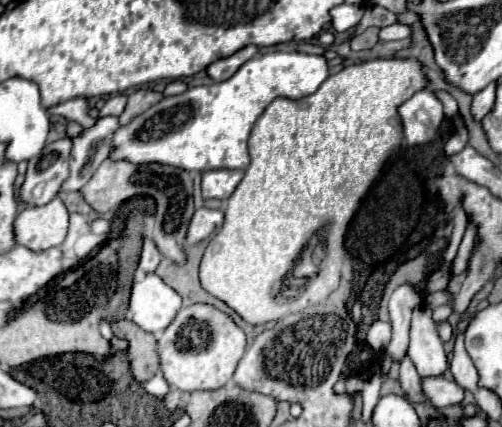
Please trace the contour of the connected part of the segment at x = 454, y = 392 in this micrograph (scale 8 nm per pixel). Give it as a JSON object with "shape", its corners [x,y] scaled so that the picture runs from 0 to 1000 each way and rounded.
{"shape":[[[875,881],[875,885],[847,885],[839,899],[843,899],[847,927],[855,932],[855,941],[867,956],[902,951],[902,946],[918,946],[922,941],[926,913],[910,895],[898,895],[890,885]]]}

